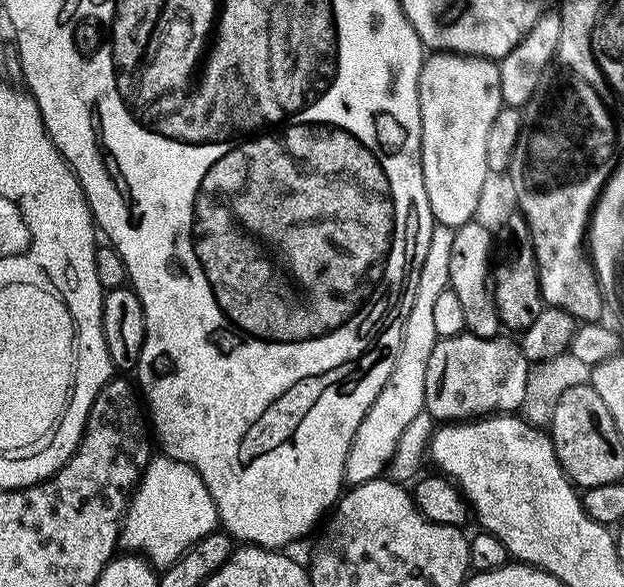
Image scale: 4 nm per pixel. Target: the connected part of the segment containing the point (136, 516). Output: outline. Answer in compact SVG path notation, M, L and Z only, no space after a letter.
M156 456L149 462L148 469L141 473L136 489L132 491L126 517L120 527L119 545L125 551L147 558L153 567L163 568L174 564L174 560L178 560L178 556L182 556L186 548L190 548L195 542L202 540L202 536L217 529L219 520L214 500L198 471L190 464L175 462L167 456Z

